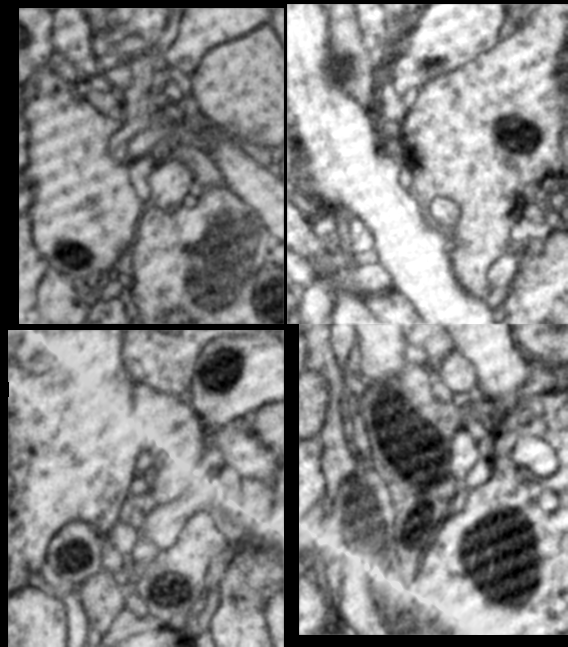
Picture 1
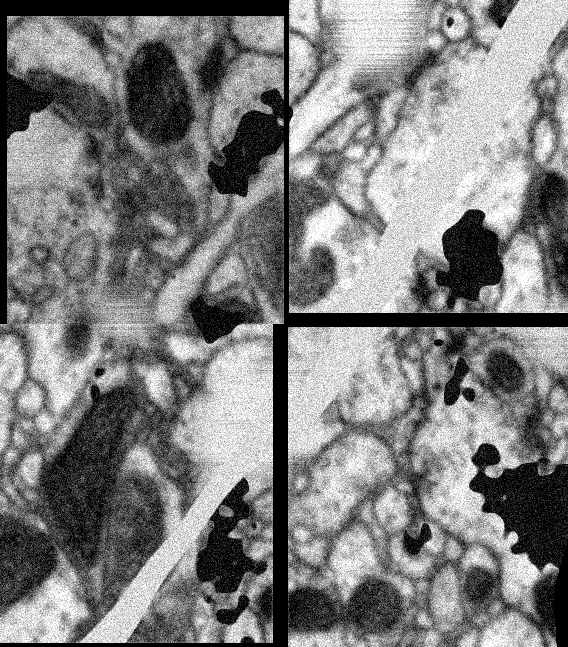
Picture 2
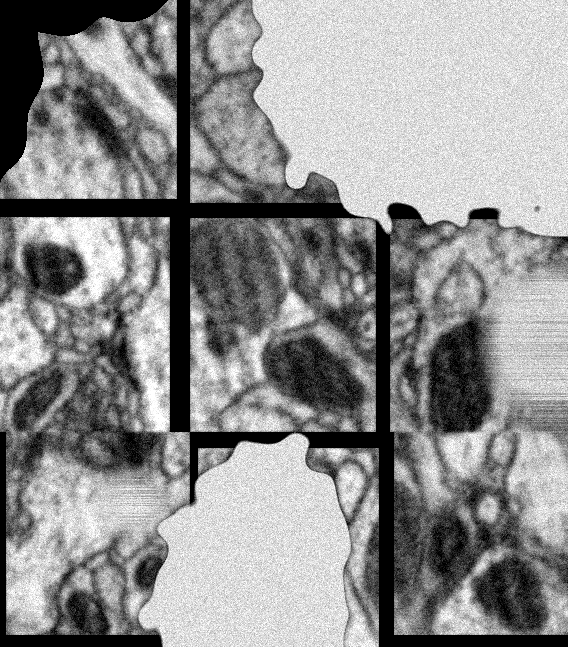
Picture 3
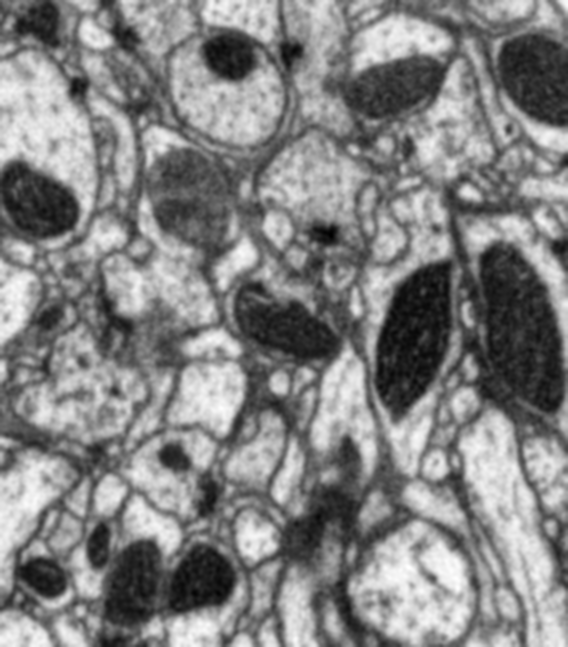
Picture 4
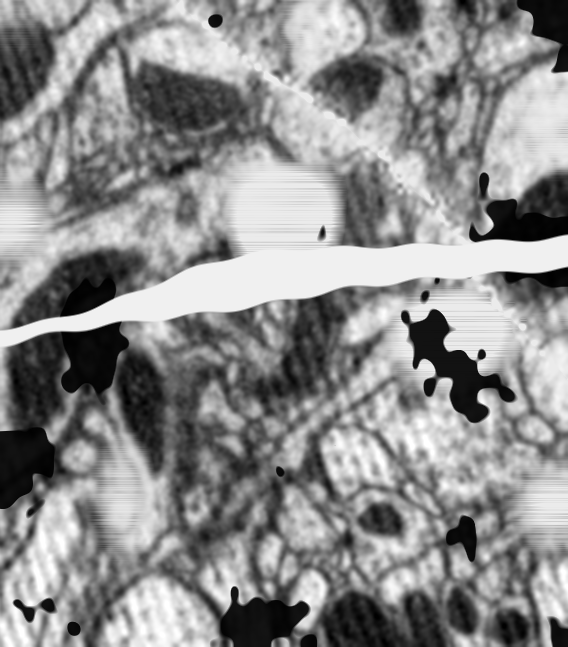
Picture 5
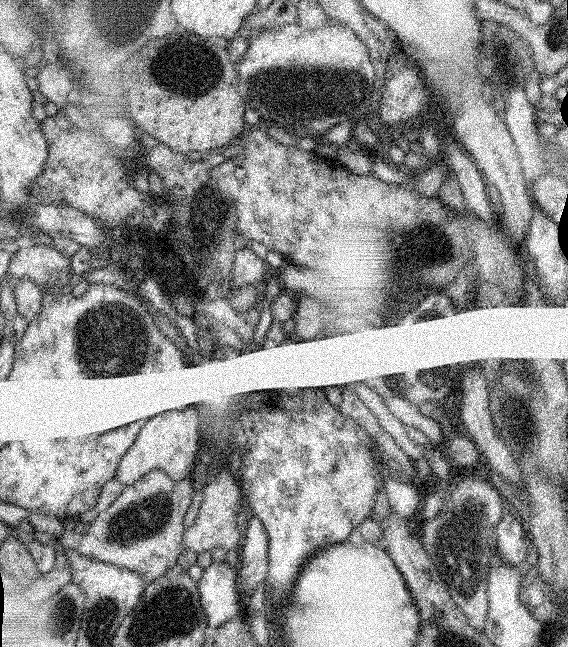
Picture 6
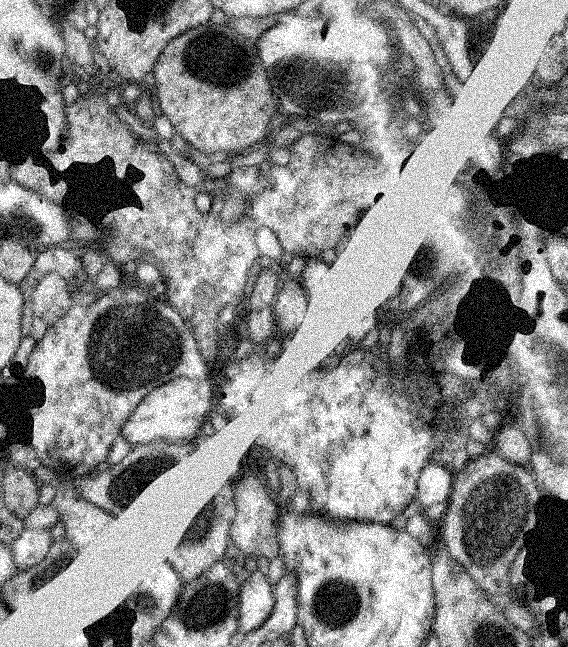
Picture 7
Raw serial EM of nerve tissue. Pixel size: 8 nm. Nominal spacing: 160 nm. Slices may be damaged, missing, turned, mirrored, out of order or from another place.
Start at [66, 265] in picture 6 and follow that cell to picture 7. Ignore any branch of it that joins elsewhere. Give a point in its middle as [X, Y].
[49, 260]

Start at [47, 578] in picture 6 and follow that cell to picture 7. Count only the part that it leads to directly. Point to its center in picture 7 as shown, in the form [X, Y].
[30, 549]

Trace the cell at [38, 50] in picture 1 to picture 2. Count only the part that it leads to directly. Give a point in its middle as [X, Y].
[496, 9]

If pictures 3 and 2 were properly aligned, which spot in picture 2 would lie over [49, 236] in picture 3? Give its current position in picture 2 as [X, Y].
[494, 194]

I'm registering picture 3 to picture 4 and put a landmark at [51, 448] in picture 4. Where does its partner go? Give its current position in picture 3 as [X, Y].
[89, 486]

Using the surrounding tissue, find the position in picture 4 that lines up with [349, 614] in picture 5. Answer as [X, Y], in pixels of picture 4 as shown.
[196, 566]

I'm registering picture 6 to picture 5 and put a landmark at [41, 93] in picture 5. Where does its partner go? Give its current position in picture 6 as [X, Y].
[476, 88]

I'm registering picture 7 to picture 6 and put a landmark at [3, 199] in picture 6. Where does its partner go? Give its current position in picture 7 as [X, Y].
[40, 192]

